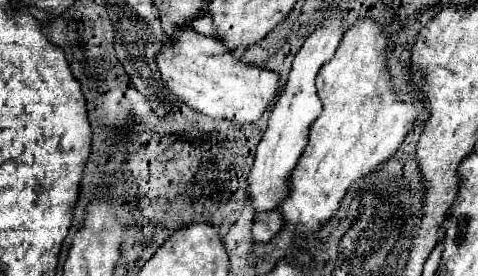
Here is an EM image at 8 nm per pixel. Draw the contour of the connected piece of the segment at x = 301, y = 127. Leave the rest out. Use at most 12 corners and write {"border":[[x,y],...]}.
{"border":[[322,27],[292,61],[248,177],[258,213],[286,199],[322,111],[314,79],[342,31]]}

